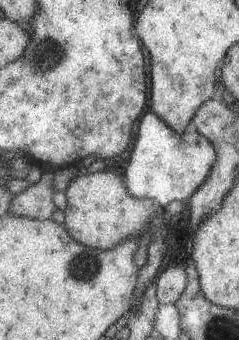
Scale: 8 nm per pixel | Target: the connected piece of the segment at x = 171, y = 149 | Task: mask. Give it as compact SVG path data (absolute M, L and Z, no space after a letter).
M150 110L142 117L138 140L126 167L129 192L140 199L149 197L163 208L173 200L189 200L212 174L218 157L216 146L206 136L194 129L178 133L156 112Z

